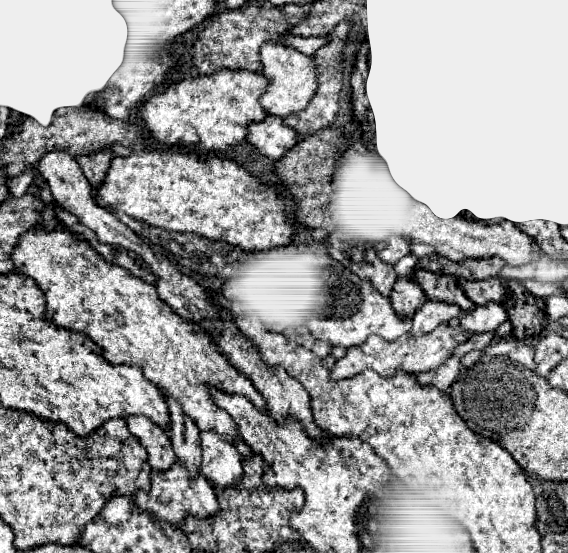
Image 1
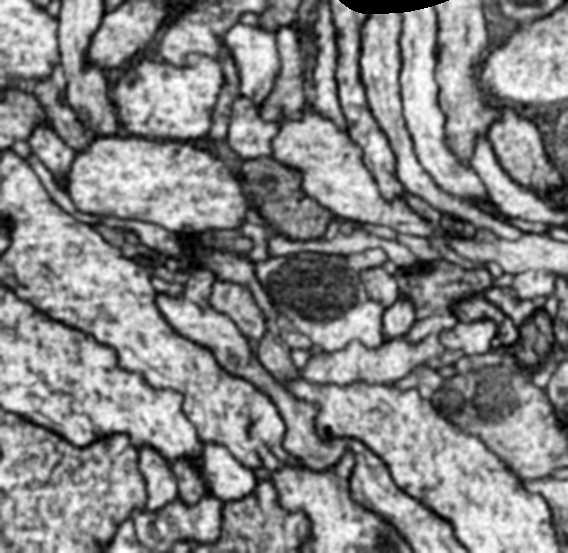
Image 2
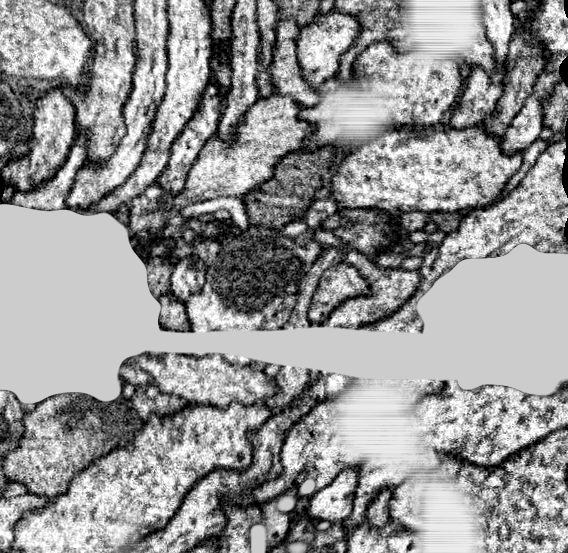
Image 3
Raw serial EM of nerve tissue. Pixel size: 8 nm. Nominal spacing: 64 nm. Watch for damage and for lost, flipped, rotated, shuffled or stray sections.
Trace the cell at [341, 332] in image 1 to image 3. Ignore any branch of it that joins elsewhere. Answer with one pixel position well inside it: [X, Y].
[252, 276]

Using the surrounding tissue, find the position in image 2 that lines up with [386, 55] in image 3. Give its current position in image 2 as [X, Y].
[181, 64]

